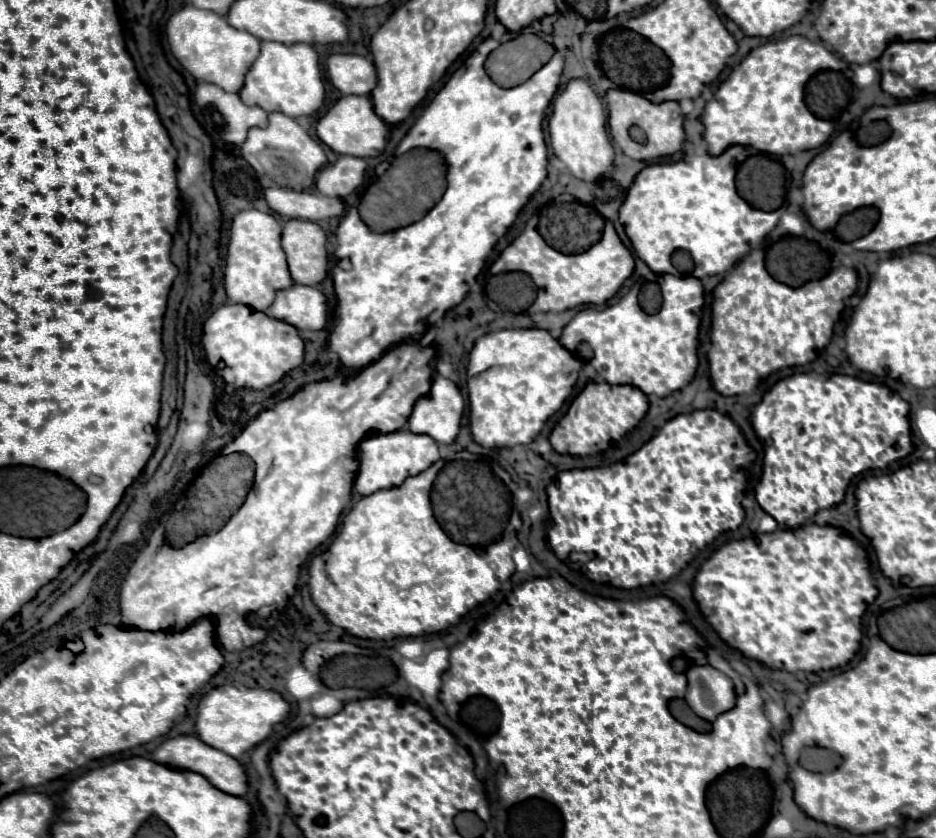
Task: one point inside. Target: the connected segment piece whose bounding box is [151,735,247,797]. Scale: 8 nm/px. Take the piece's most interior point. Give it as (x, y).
(186, 752)

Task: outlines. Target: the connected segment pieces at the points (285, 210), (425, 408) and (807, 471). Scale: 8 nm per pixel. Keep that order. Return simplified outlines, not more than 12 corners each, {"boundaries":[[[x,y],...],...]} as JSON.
{"boundaries":[[[287,187],[265,189],[285,217],[321,221],[343,213],[343,201]],[[435,373],[407,427],[451,443],[465,403],[457,385]],[[799,373],[751,411],[779,529],[913,451],[885,385]]]}

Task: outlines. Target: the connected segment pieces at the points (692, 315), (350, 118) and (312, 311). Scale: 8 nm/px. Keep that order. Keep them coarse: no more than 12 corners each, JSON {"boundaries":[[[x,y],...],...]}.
{"boundaries":[[[663,275],[645,315],[637,282],[580,310],[559,337],[587,341],[611,385],[667,397],[697,369],[703,285]],[[341,97],[315,127],[339,155],[377,157],[389,127],[369,97]],[[295,283],[277,291],[265,313],[319,331],[327,299],[317,287]]]}

